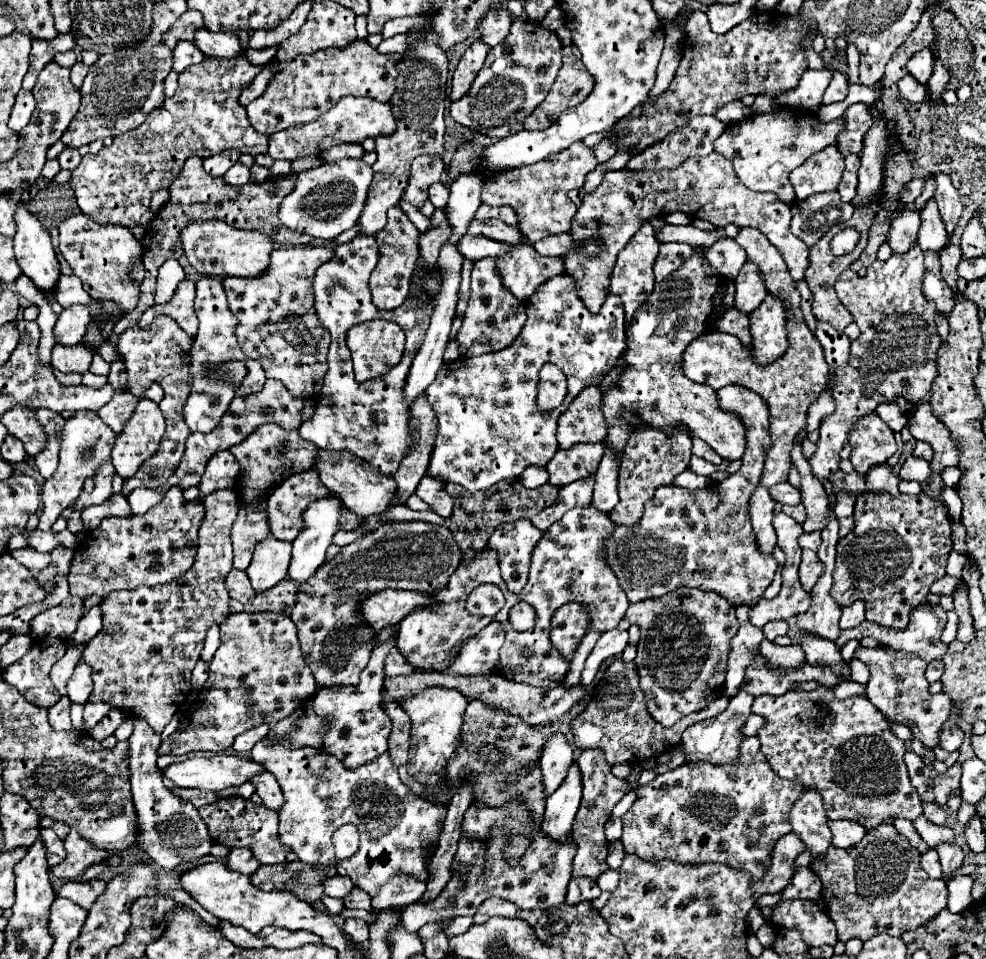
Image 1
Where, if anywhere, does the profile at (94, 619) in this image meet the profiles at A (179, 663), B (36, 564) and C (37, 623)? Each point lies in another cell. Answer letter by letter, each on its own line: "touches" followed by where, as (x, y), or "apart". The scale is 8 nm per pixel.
A: touches (101, 627)
B: apart
C: touches (75, 629)

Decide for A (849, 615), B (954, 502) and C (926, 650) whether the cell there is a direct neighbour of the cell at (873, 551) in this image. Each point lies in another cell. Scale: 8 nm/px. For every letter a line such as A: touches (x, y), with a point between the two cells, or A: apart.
A: touches (864, 606)
B: touches (948, 515)
C: touches (893, 627)

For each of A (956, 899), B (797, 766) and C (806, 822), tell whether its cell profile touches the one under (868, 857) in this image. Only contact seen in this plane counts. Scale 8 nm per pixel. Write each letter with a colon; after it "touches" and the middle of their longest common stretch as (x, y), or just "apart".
A: touches (947, 894)
B: touches (879, 825)
C: touches (824, 855)

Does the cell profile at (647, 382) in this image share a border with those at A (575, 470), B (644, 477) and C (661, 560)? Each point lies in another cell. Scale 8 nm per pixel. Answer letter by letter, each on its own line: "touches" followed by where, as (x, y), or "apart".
A: touches (601, 459)
B: touches (629, 435)
C: touches (736, 415)

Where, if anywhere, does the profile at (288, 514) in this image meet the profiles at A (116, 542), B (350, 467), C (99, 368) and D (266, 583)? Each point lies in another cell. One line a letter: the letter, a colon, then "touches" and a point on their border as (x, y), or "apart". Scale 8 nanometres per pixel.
A: apart
B: touches (320, 480)
C: apart
D: touches (280, 538)

